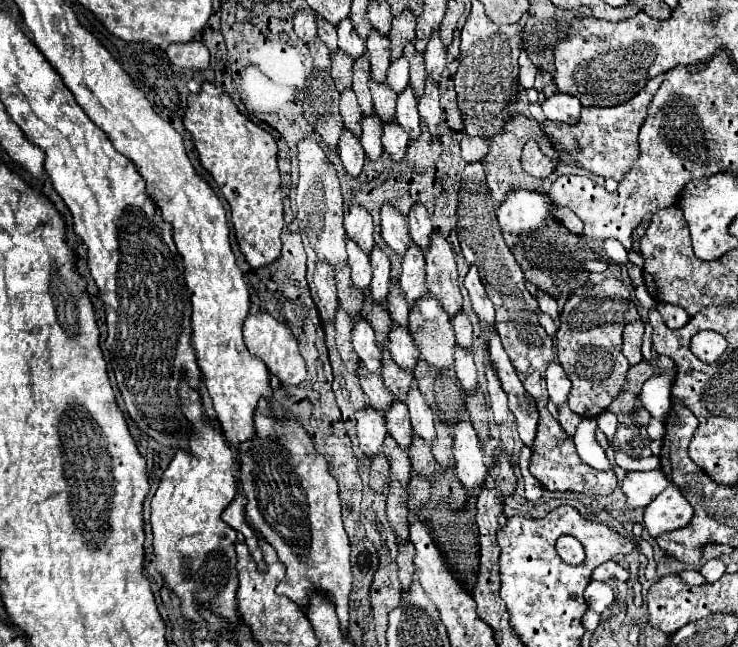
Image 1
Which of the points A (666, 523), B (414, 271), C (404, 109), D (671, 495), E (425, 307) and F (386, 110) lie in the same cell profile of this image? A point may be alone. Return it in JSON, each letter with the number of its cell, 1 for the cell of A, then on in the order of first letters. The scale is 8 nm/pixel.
{"A":1,"B":2,"C":3,"D":1,"E":4,"F":5}

